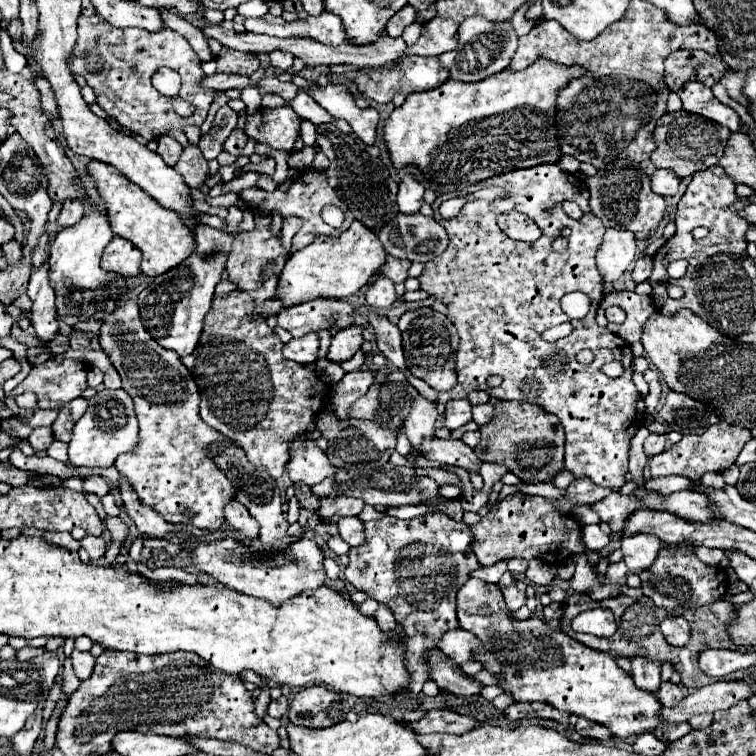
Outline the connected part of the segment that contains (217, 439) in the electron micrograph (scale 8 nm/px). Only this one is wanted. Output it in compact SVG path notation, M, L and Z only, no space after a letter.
M124 302L112 314L104 318L104 326L100 328L102 350L110 356L114 368L122 378L122 388L132 396L136 406L136 416L140 422L140 440L134 452L122 454L116 458L114 468L128 478L132 490L138 494L138 500L162 514L172 524L196 526L218 530L224 524L224 506L234 500L236 488L226 478L226 474L218 468L214 460L214 450L224 450L232 444L230 438L208 426L200 414L200 392L194 378L188 374L188 368L182 364L174 350L164 350L142 326L140 312L136 302Z

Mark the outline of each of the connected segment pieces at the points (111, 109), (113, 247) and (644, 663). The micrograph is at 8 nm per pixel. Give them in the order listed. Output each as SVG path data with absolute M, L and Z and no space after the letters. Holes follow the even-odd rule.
M98 14L78 18L78 40L68 58L68 66L74 74L86 78L88 86L96 92L98 106L112 118L116 118L124 128L144 136L146 140L156 140L170 130L184 130L186 126L200 126L210 110L216 90L202 86L202 62L178 32L164 28L156 34L140 28L114 28L104 22ZM168 66L182 76L182 88L178 92L180 100L190 102L196 110L192 116L182 118L174 112L174 98L158 94L152 88L150 78L156 68Z
M114 236L102 254L100 266L104 270L118 272L122 276L136 276L140 272L140 260L142 260L142 254L132 242L120 236Z
M634 656L630 658L630 664L636 684L640 684L642 690L652 690L656 694L660 686L660 662L648 660L646 656Z

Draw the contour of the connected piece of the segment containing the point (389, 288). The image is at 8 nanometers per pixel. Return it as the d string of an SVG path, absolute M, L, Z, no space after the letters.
M376 274L374 282L366 290L366 306L370 310L388 308L388 306L392 306L394 300L396 300L394 282L390 278L386 278L384 274Z

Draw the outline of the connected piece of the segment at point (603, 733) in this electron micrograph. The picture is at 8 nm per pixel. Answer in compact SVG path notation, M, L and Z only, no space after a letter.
M580 718L576 722L576 730L586 736L586 738L596 738L596 740L608 740L612 734L610 730L604 726L604 724L598 724L598 722L592 722L588 718Z

